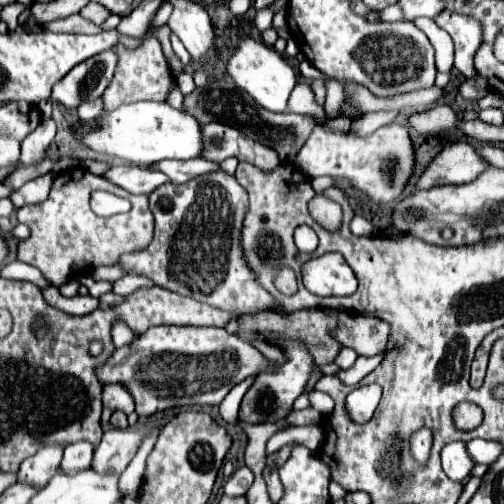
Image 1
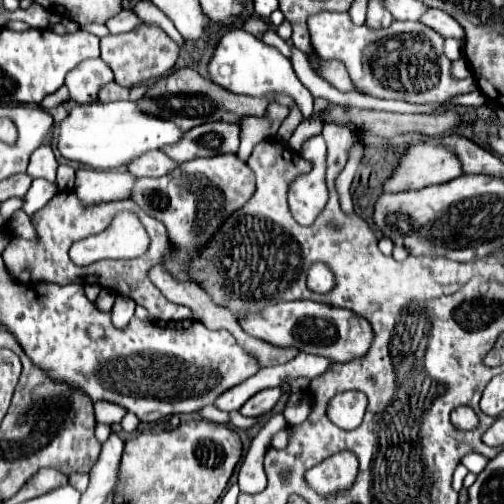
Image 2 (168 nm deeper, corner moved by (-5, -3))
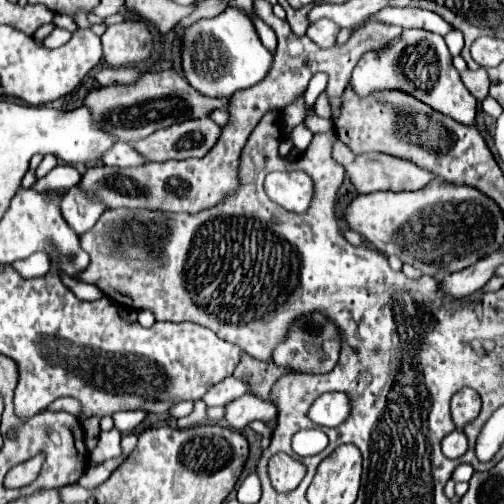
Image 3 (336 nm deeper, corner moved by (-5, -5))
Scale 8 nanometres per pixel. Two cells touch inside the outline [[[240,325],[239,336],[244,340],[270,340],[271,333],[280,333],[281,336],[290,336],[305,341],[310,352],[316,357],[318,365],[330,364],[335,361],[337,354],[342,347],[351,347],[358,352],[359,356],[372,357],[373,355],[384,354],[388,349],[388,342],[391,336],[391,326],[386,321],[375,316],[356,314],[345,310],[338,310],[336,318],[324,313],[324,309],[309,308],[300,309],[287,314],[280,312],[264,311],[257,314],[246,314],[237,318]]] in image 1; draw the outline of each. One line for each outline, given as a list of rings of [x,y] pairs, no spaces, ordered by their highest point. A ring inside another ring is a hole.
[[[300,309],[300,311],[290,313],[290,315],[281,314],[276,310],[264,311],[257,314],[242,315],[237,320],[240,325],[239,336],[244,340],[250,341],[259,338],[268,342],[271,333],[280,333],[281,336],[304,340],[308,344],[310,352],[316,357],[318,365],[333,363],[343,347],[334,337],[334,331],[338,326],[337,319],[324,313],[324,309]]]
[[[338,310],[336,319],[338,326],[336,331],[334,331],[334,337],[343,347],[351,347],[351,349],[358,352],[359,356],[365,357],[384,354],[388,349],[391,326],[386,321],[378,319],[375,316],[356,314],[356,312],[345,310]]]

